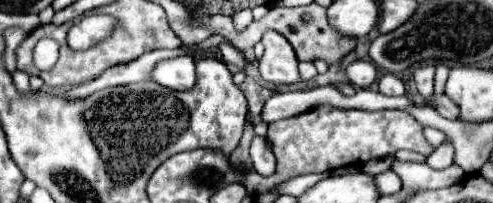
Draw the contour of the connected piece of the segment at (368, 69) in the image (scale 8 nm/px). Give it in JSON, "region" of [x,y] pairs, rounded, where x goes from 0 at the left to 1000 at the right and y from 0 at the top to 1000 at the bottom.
{"region":[[[720,296],[712,325],[704,325],[704,384],[724,433],[748,433],[765,384],[765,325],[744,296]]]}

